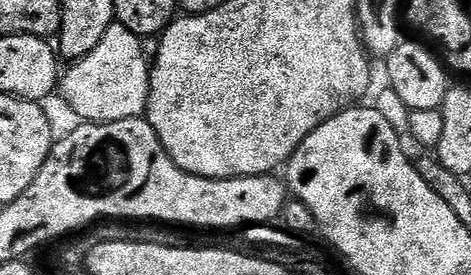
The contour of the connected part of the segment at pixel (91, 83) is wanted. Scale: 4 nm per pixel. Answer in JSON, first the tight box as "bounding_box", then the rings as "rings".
{"bounding_box":[58,22,150,123],"rings":[[[112,22],[106,29],[101,43],[80,60],[73,62],[68,67],[69,71],[63,72],[58,83],[58,95],[64,98],[64,103],[77,115],[77,120],[85,123],[109,123],[123,119],[138,119],[147,112],[148,90],[150,89],[150,59],[144,56],[144,49],[140,45],[141,36],[135,35],[118,22]]]}

